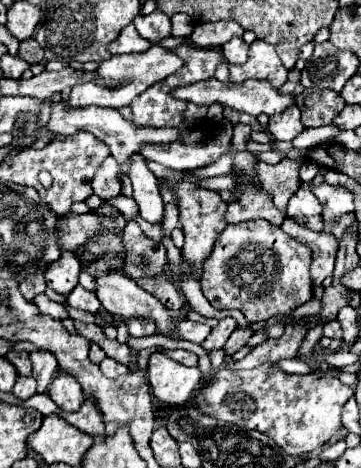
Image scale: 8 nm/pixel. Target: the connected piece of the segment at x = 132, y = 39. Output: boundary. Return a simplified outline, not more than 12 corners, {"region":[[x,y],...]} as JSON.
{"region":[[130,23],[110,45],[110,53],[140,53],[152,43]]}

